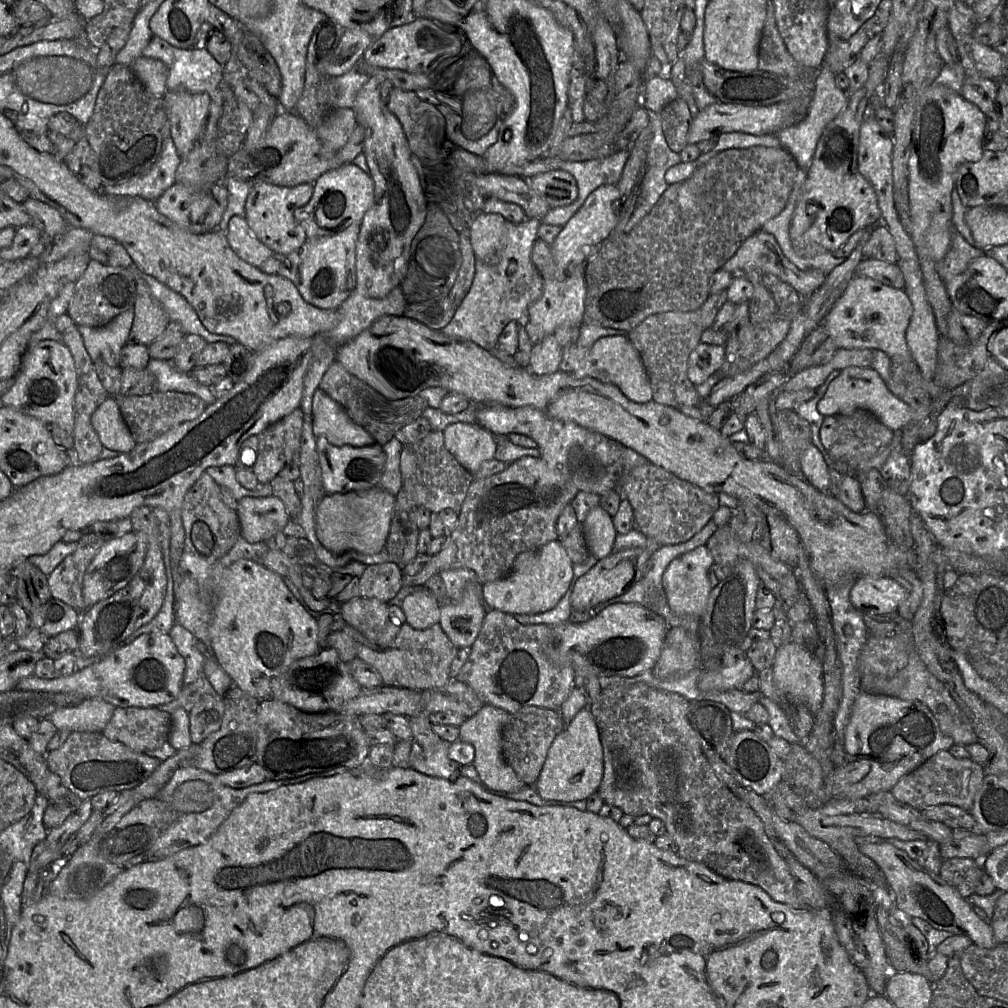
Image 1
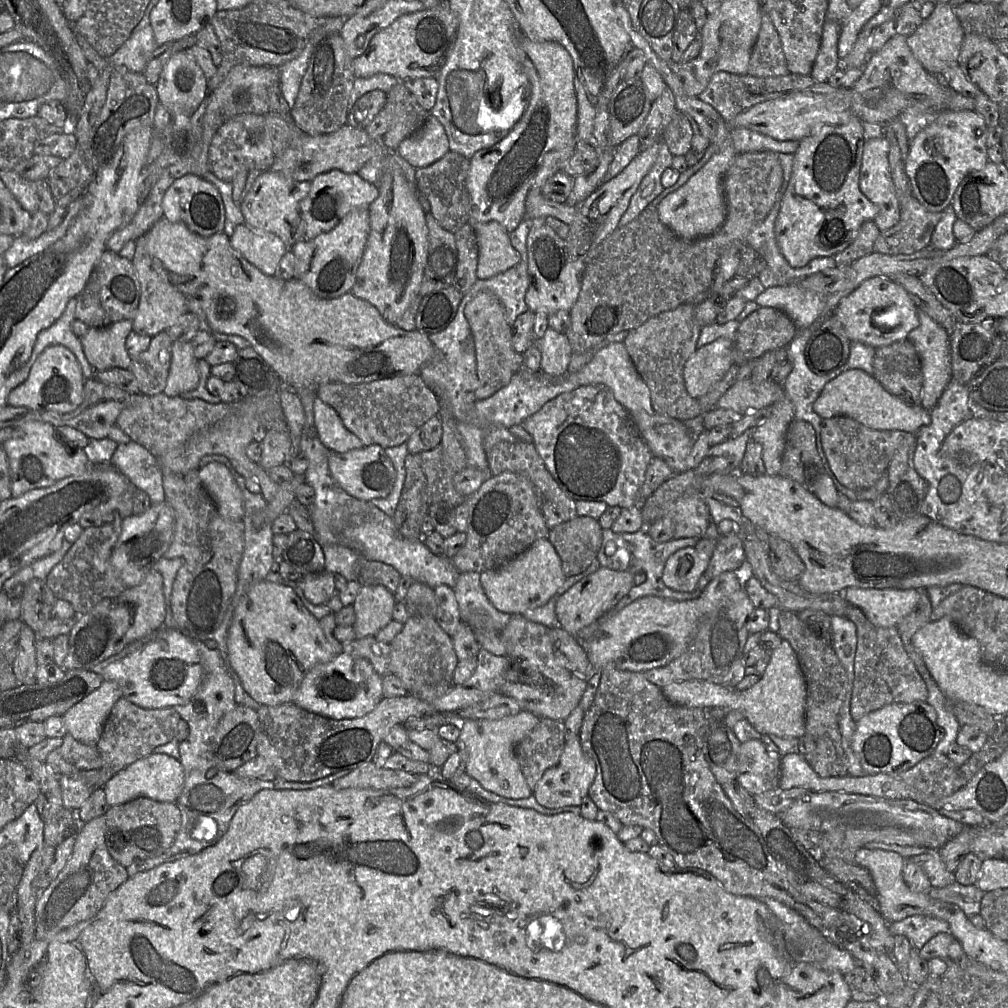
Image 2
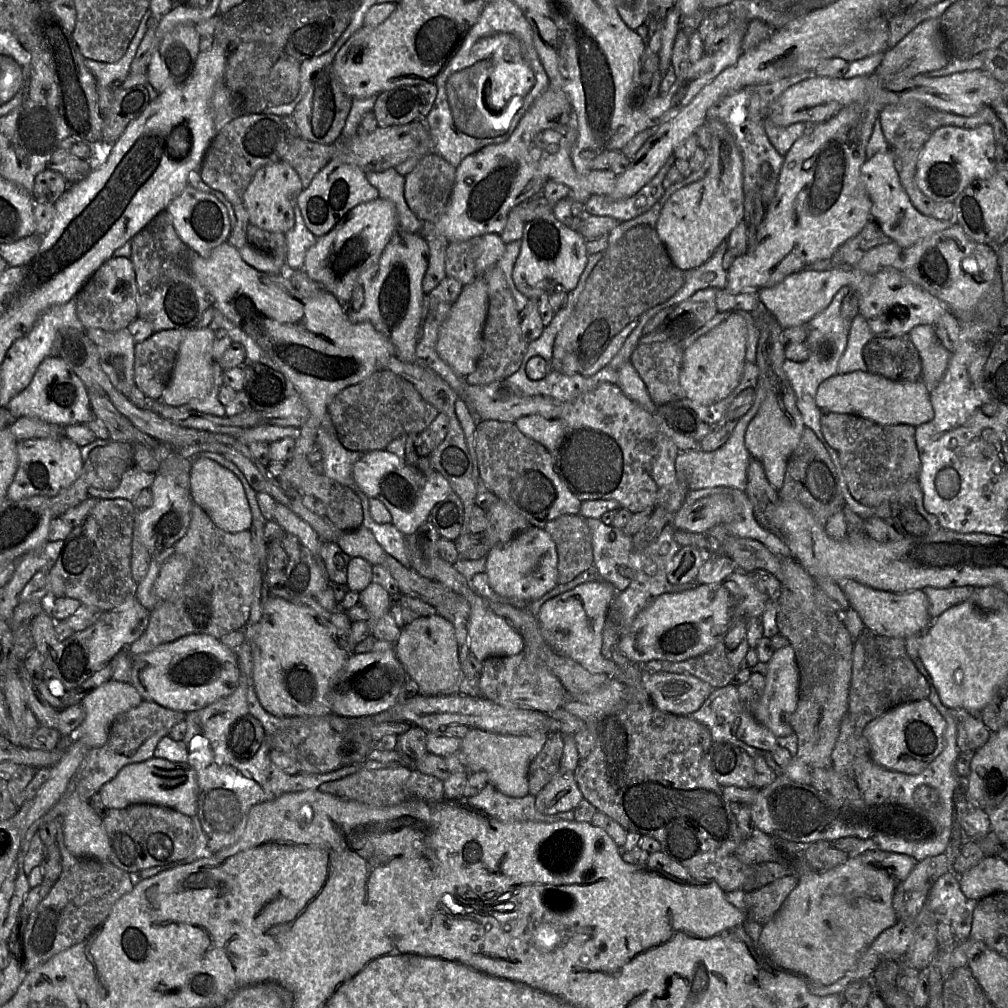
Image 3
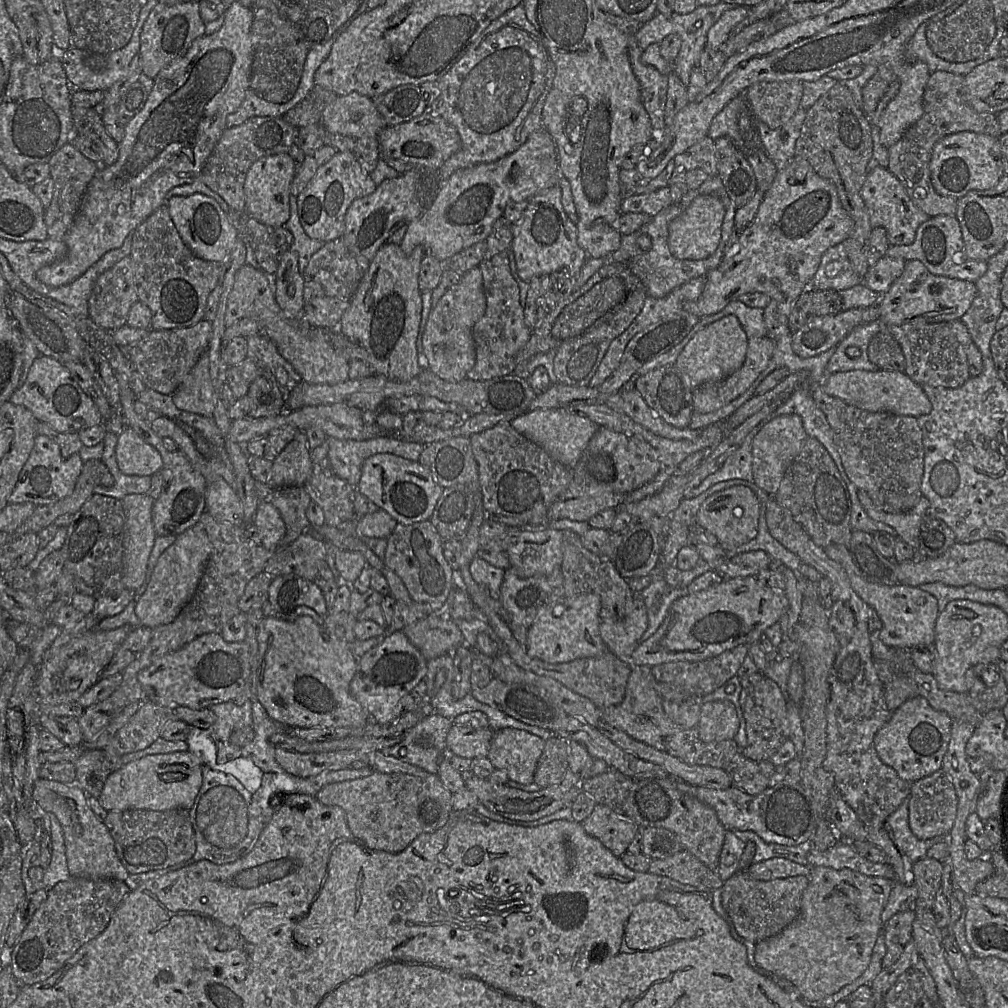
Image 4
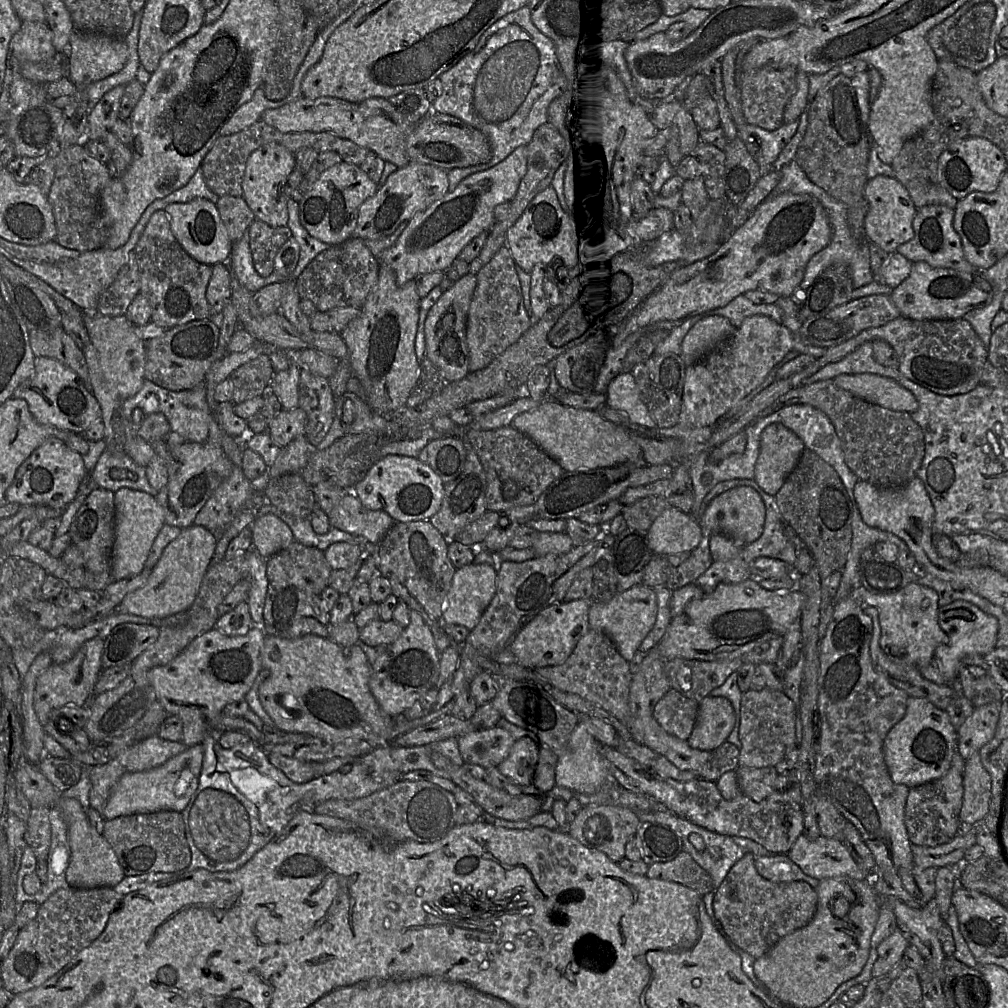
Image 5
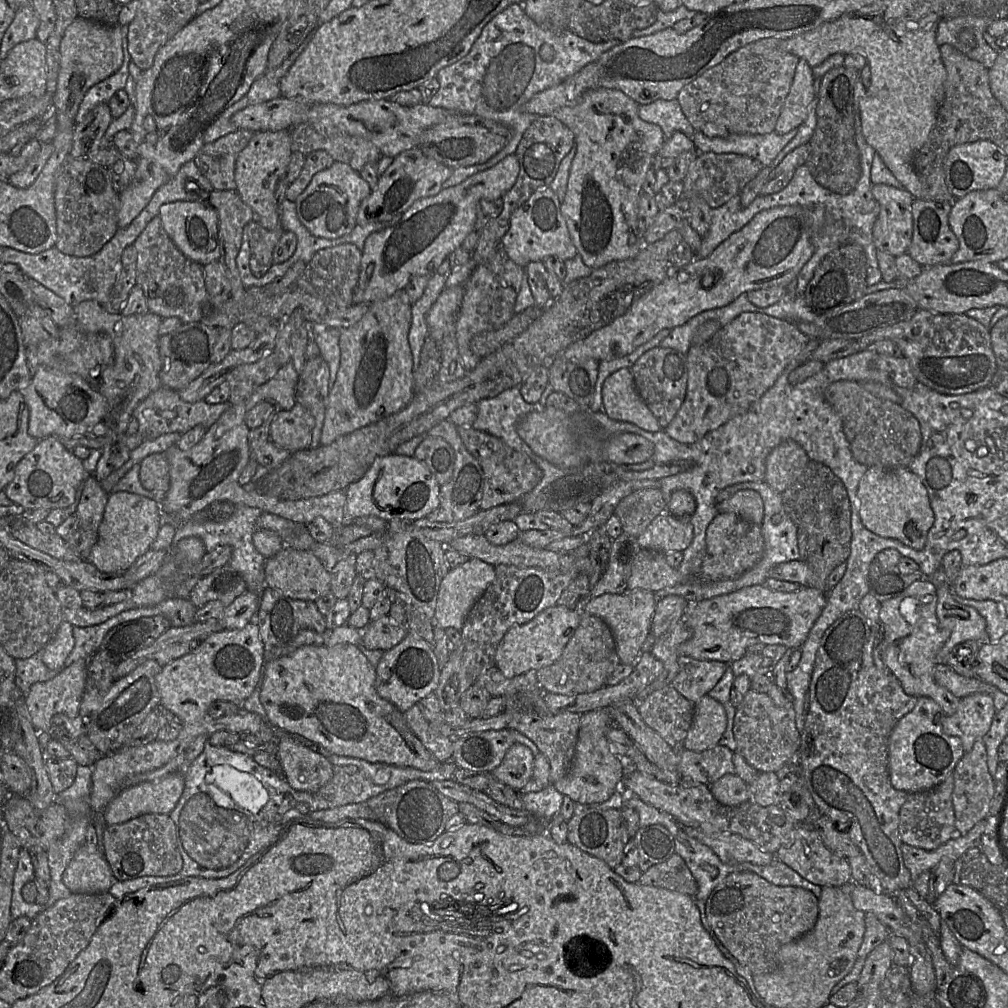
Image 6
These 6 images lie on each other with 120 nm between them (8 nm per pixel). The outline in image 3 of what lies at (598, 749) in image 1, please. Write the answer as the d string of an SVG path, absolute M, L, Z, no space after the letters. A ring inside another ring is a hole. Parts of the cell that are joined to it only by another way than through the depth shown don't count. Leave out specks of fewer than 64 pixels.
M559 768L549 783L535 796L536 809L545 815L574 810L583 799L574 772Z

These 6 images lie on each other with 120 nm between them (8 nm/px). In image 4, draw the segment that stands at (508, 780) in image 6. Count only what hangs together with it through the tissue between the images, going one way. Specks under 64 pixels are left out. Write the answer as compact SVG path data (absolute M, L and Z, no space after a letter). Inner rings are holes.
M504 728L494 732L486 758L495 769L504 771L510 780L531 784L545 742L525 731Z

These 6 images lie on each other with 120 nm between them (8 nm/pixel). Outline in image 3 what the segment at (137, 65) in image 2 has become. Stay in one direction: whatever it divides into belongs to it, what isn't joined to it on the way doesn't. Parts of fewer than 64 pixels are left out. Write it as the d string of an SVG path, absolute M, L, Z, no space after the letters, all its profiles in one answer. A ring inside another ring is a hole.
M147 13L143 15L125 54L118 61L104 62L85 58L85 66L94 75L98 85L112 87L121 84L129 76L131 62L147 31L148 17L150 15Z

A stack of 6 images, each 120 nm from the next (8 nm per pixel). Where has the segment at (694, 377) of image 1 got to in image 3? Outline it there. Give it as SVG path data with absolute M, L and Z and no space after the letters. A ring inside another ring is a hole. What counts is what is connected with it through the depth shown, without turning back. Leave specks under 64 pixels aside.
M732 315L697 338L684 350L679 382L685 396L709 405L727 397L740 383L746 363L747 325L744 317Z

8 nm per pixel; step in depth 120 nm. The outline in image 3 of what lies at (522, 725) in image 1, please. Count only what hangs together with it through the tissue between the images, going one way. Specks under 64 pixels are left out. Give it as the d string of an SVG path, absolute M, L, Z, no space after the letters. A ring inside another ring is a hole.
M553 732L548 735L543 748L529 765L529 794L536 796L559 770L563 746L563 734Z

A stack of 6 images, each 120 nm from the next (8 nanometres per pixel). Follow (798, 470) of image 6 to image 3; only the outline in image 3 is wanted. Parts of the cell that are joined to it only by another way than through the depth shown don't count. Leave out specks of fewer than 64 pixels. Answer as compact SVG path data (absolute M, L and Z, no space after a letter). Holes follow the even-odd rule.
M773 321L760 332L756 350L756 364L759 368L756 393L760 407L745 432L746 449L751 458L762 463L765 476L776 491L782 487L788 459L798 446L805 427L796 406L795 393L783 371L786 349L782 343L783 330L778 322Z

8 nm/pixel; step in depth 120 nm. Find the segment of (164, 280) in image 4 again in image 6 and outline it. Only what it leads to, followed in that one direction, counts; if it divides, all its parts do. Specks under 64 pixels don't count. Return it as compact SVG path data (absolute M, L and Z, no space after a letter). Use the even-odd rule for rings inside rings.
M159 215L146 225L133 245L137 252L136 284L144 293L150 312L162 318L178 317L182 323L199 322L218 329L232 328L241 322L241 306L230 296L226 300L215 300L209 295L204 283L204 266L186 257L169 238Z

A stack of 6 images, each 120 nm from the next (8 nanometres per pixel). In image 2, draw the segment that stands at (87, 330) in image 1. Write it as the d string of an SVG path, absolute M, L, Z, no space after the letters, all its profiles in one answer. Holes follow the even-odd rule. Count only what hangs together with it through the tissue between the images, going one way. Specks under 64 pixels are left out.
M125 319L106 327L89 328L87 333L80 337L88 363L95 371L129 368L132 359L125 343L132 327L133 321Z

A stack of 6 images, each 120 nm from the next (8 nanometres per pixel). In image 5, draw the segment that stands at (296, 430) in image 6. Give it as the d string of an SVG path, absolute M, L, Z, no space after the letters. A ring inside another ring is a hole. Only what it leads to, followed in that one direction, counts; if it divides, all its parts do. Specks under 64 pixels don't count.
M299 407L281 410L270 422L267 434L281 450L299 436L305 436L307 415Z

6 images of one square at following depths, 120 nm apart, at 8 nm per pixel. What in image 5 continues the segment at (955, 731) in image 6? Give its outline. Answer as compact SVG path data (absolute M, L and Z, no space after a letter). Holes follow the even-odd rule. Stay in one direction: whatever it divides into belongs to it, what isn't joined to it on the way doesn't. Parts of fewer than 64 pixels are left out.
M1000 703L975 707L972 714L957 729L958 752L968 759L994 736L999 720Z

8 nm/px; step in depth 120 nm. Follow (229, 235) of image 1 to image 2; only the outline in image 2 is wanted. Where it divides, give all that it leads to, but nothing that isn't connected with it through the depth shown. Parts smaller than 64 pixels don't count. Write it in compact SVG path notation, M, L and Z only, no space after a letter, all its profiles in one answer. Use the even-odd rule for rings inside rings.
M246 223L236 226L229 241L233 249L269 276L274 276L288 249L275 234L254 228Z

